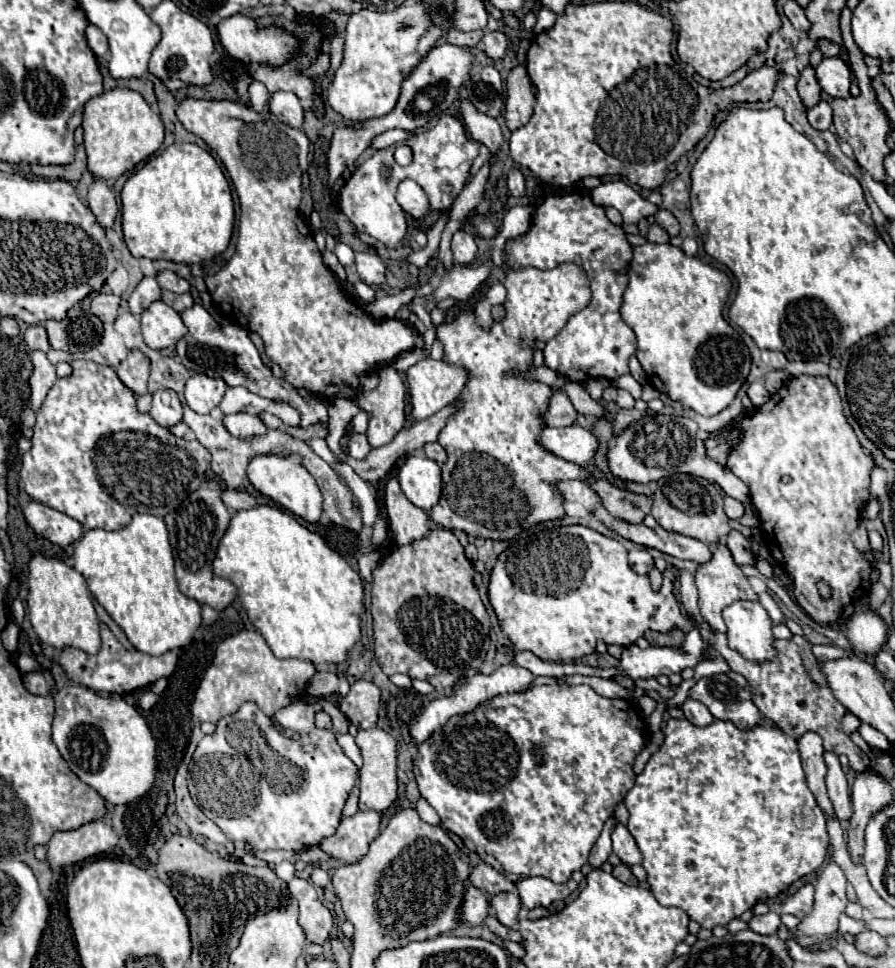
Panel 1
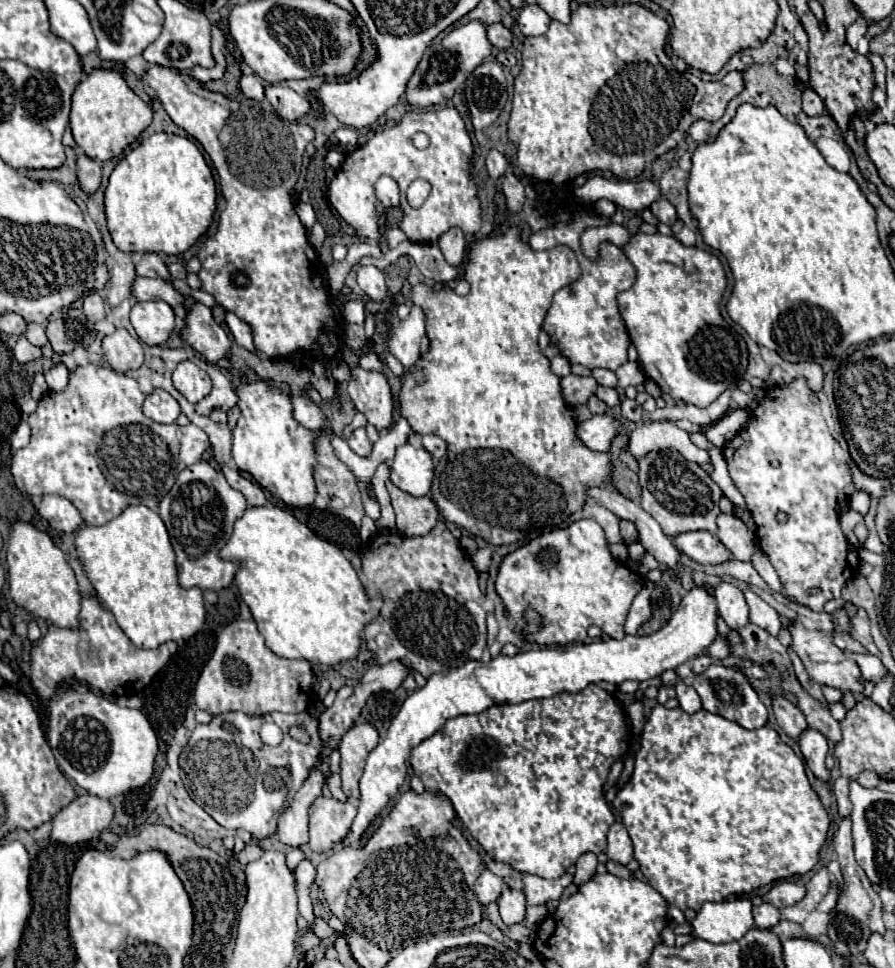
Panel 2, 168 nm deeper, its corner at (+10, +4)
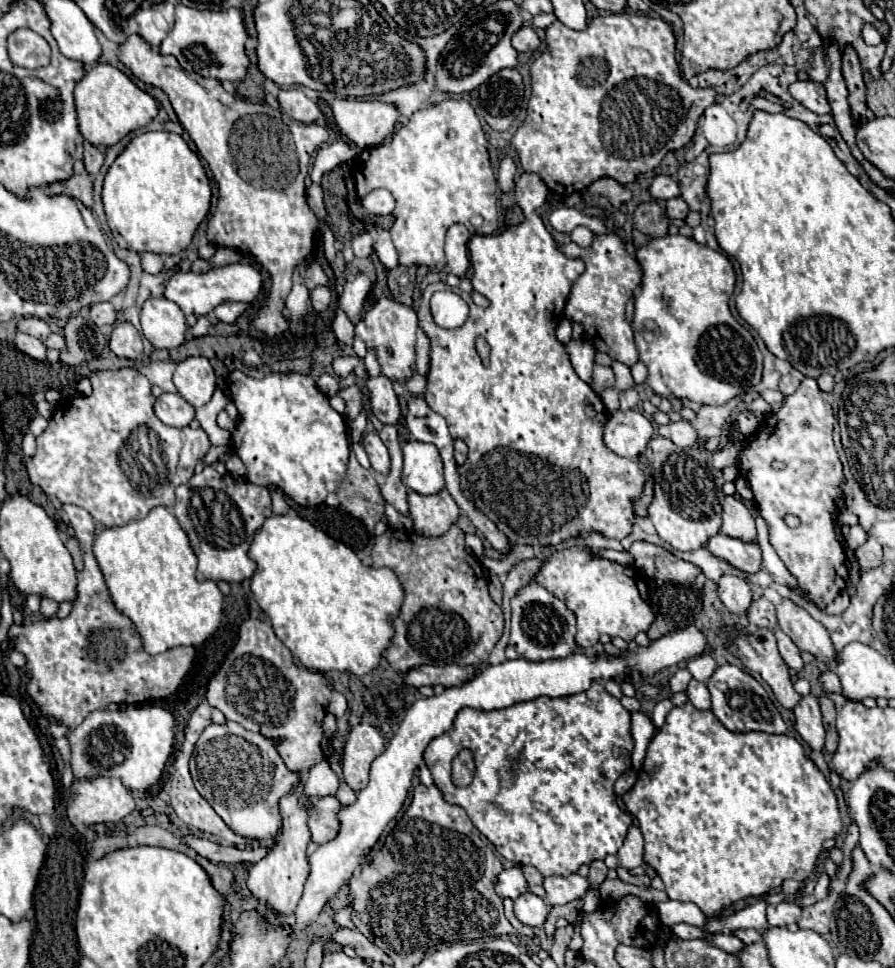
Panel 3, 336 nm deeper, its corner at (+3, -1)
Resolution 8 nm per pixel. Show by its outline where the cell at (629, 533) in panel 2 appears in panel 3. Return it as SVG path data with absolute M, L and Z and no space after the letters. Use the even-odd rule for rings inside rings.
M644 541L632 543L628 553L634 557L636 569L640 569L644 575L654 577L654 579L692 583L696 575L700 573L696 565L682 561L674 557L670 551L666 551L664 547L658 547L652 543L644 543Z

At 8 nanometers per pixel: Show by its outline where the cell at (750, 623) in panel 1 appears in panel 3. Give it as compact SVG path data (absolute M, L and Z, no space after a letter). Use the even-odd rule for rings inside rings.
M724 575L718 583L718 591L720 591L720 601L732 615L744 615L748 611L752 603L752 593L746 579Z

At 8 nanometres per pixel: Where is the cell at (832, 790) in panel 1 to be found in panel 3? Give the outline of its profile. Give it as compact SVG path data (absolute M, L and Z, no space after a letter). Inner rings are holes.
M814 695L802 697L802 701L798 703L798 707L794 709L796 715L796 731L800 733L800 737L814 749L814 751L824 751L824 743L826 743L826 731L822 727L822 719L820 719L820 707L818 707L818 699Z

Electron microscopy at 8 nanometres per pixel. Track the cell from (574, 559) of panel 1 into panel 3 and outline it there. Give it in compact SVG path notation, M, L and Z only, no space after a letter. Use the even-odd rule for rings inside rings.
M576 545L556 551L542 563L534 581L564 601L566 607L576 615L576 643L582 649L596 645L602 633L622 637L626 643L630 643L638 631L646 631L654 621L654 613L648 605L648 591L644 589L636 569L612 563L590 547Z

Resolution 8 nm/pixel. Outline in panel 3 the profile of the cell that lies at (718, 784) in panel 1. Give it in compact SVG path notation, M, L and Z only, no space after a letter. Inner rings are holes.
M684 703L682 707L674 707L668 715L664 725L656 731L648 745L648 753L642 765L642 771L638 773L636 785L622 795L622 801L628 809L628 813L638 821L638 827L644 835L644 861L658 873L658 877L666 885L666 893L674 901L692 901L700 907L700 911L706 917L718 915L722 909L726 909L730 903L738 899L746 899L750 895L760 897L772 891L774 887L780 887L782 881L794 879L804 881L808 879L814 861L818 859L818 853L822 849L822 843L828 839L834 839L838 831L842 829L842 819L836 803L836 795L830 789L826 777L820 773L820 769L806 757L804 747L790 735L770 735L770 733L758 733L758 731L746 731L746 733L732 733L728 731L718 719L714 719L712 711L698 711L692 703Z

